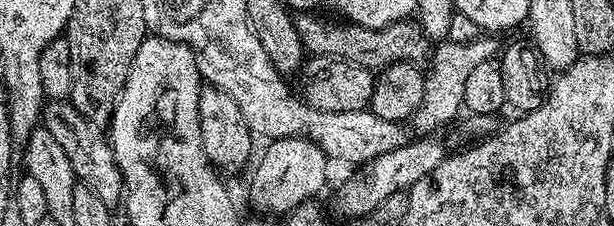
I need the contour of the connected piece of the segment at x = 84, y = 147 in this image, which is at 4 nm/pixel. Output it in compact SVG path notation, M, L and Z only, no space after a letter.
M68 101L46 102L43 108L43 127L47 134L59 141L59 145L63 145L63 153L67 153L67 161L71 161L76 182L87 185L91 193L96 193L103 200L103 205L110 209L116 208L116 203L118 206L122 202L125 186L106 132L84 119Z

